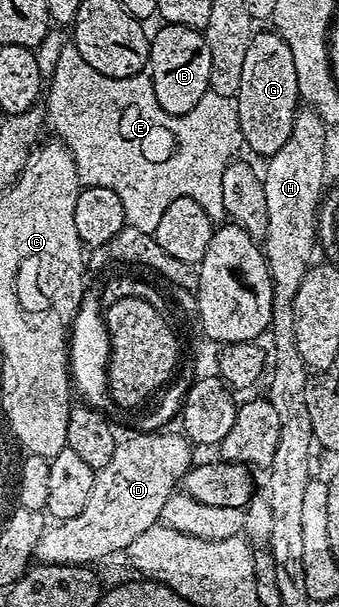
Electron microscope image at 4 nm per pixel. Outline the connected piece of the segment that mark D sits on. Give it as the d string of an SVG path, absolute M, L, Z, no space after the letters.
M169 431L157 432L135 432L134 437L122 437L119 440L116 451L112 451L112 459L108 459L105 467L100 467L94 474L94 482L92 483L92 491L88 491L88 500L84 503L80 515L72 515L72 519L64 519L57 523L51 524L42 532L40 543L36 543L34 548L34 561L44 565L84 565L89 566L90 561L95 563L101 562L107 557L112 557L121 554L127 547L128 543L132 543L132 539L136 539L136 535L141 535L143 531L148 531L148 527L159 524L159 513L164 507L165 500L168 499L179 488L180 482L186 476L186 472L192 468L192 460L190 461L190 449L192 450L191 442L187 441L181 432L168 433Z

